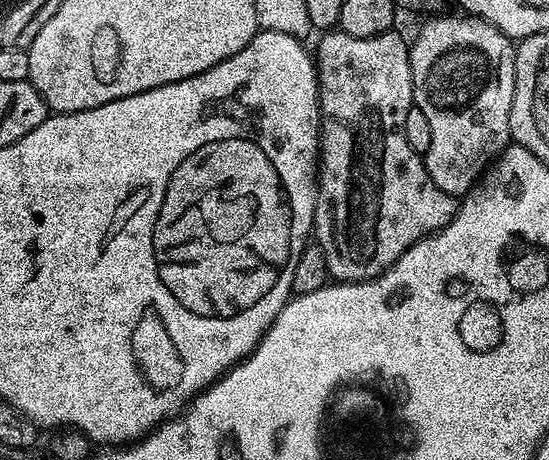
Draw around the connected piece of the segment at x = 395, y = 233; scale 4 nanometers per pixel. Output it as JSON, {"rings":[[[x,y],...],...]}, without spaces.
{"rings":[[[327,30],[319,40],[319,49],[314,49],[313,59],[319,70],[319,166],[317,172],[317,191],[315,193],[315,222],[313,236],[318,246],[325,254],[327,275],[332,281],[356,284],[362,280],[371,280],[379,276],[391,264],[409,250],[423,236],[438,232],[455,217],[457,207],[456,197],[445,194],[429,178],[424,157],[409,146],[409,138],[405,138],[405,114],[413,106],[413,82],[411,81],[411,49],[408,41],[398,36],[398,31],[392,30],[374,36],[373,38],[353,38],[349,34],[338,30]]]}

